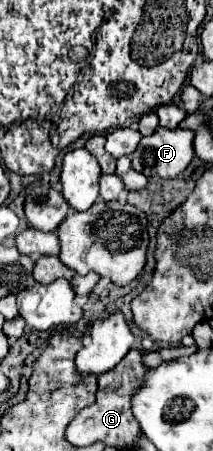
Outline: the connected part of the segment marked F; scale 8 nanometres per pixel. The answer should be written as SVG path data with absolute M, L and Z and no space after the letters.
M162 128L144 136L138 148L130 154L132 166L144 176L160 176L164 180L178 176L194 158L194 132L186 128Z

